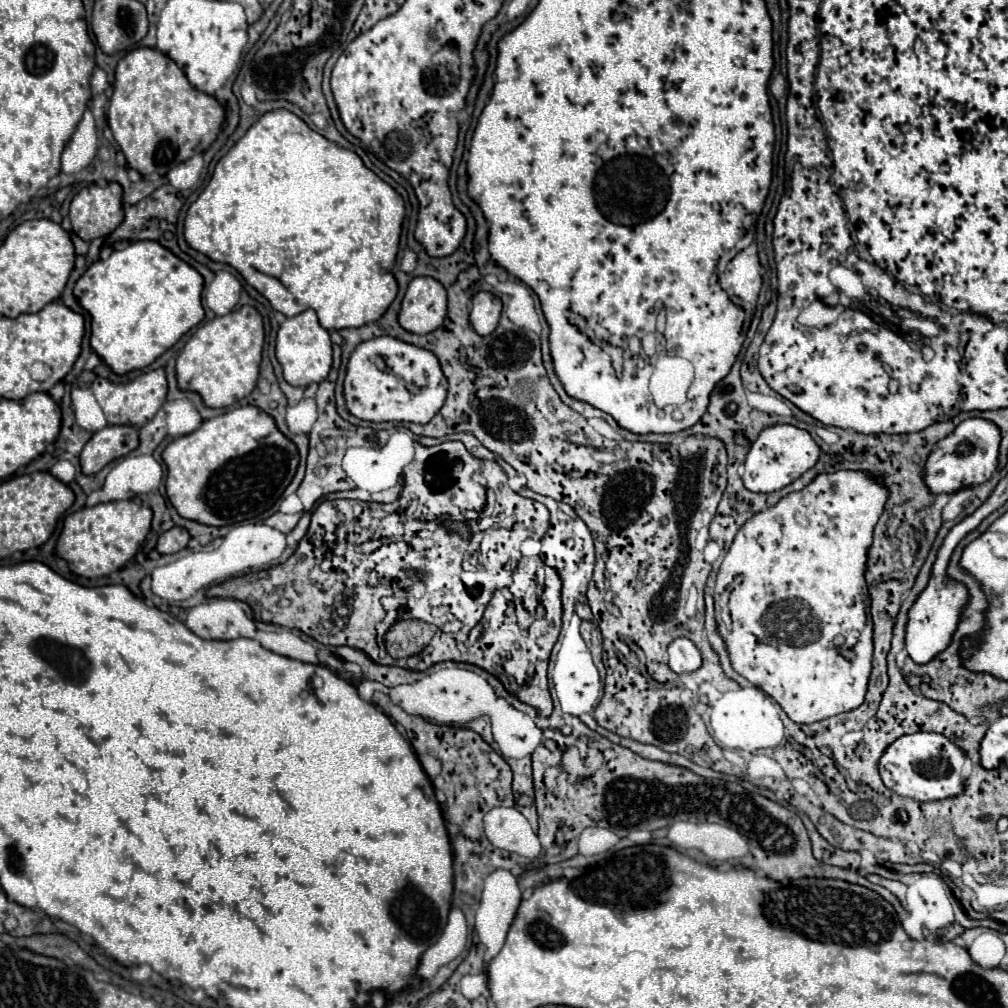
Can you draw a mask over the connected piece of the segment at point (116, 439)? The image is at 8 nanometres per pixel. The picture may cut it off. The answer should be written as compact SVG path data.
M106 426L98 430L82 450L80 466L84 474L96 474L112 460L118 460L140 444L138 428L134 426Z

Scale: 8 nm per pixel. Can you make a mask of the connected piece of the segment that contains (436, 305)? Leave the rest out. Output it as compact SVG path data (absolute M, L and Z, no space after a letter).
M416 276L406 290L398 320L408 332L428 334L444 322L448 312L446 302L446 288L438 280Z

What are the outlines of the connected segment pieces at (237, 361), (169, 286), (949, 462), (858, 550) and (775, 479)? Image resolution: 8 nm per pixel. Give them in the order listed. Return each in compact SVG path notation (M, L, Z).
M254 306L214 318L196 328L176 360L176 378L182 390L198 392L206 406L226 408L252 392L258 380L264 346L264 322Z
M154 240L132 242L124 250L112 252L108 260L98 260L78 278L74 294L80 304L92 316L92 338L90 344L98 356L116 372L124 374L130 370L140 370L152 364L160 354L172 348L190 328L194 328L204 318L202 308L202 288L204 278L190 264L174 256L168 248Z
M984 418L964 420L950 436L940 440L932 450L924 470L924 482L934 494L952 494L960 488L984 484L998 468L1000 440L1002 440L1000 428L994 422Z
M838 470L832 474L818 474L808 486L804 486L798 492L790 492L784 496L778 504L774 504L768 510L756 512L752 518L748 518L742 528L738 530L730 550L726 552L722 566L716 576L716 592L714 592L714 602L716 602L716 622L720 628L720 634L724 636L724 642L728 644L728 654L732 660L734 670L744 676L748 682L754 686L762 688L768 696L772 696L782 710L788 714L792 722L800 724L810 724L818 720L826 720L830 716L848 712L858 708L864 702L866 690L868 690L868 678L872 672L872 618L870 618L870 596L868 596L868 586L864 580L866 572L866 562L868 562L868 548L872 546L872 534L874 526L884 512L884 504L888 500L888 488L882 480L882 476L872 476L870 472L862 470Z
M790 424L768 426L760 432L760 436L750 446L750 452L744 462L742 482L750 492L768 494L780 490L790 482L794 482L796 478L800 478L808 468L812 468L818 462L820 456L816 456L816 448L818 444L806 430L800 430Z

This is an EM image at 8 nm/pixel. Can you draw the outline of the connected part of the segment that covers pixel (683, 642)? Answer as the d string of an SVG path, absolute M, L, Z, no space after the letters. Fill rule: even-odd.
M676 638L668 646L668 654L670 654L670 668L676 674L694 672L694 670L698 670L702 666L702 654L700 654L700 650L688 638Z

